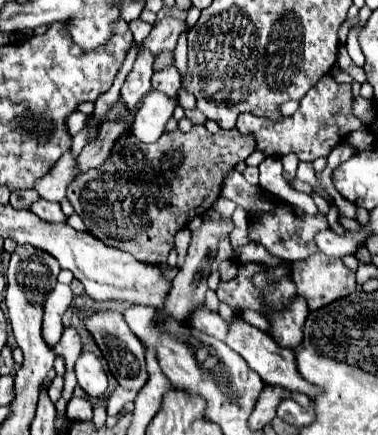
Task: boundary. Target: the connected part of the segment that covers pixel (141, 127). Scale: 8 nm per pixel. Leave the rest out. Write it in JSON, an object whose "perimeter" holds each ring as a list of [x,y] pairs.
{"perimeter":[[[151,89],[143,97],[143,105],[135,115],[131,131],[143,143],[155,143],[155,139],[159,139],[161,133],[165,131],[165,123],[171,119],[173,109],[175,109],[175,101],[171,97]]]}

